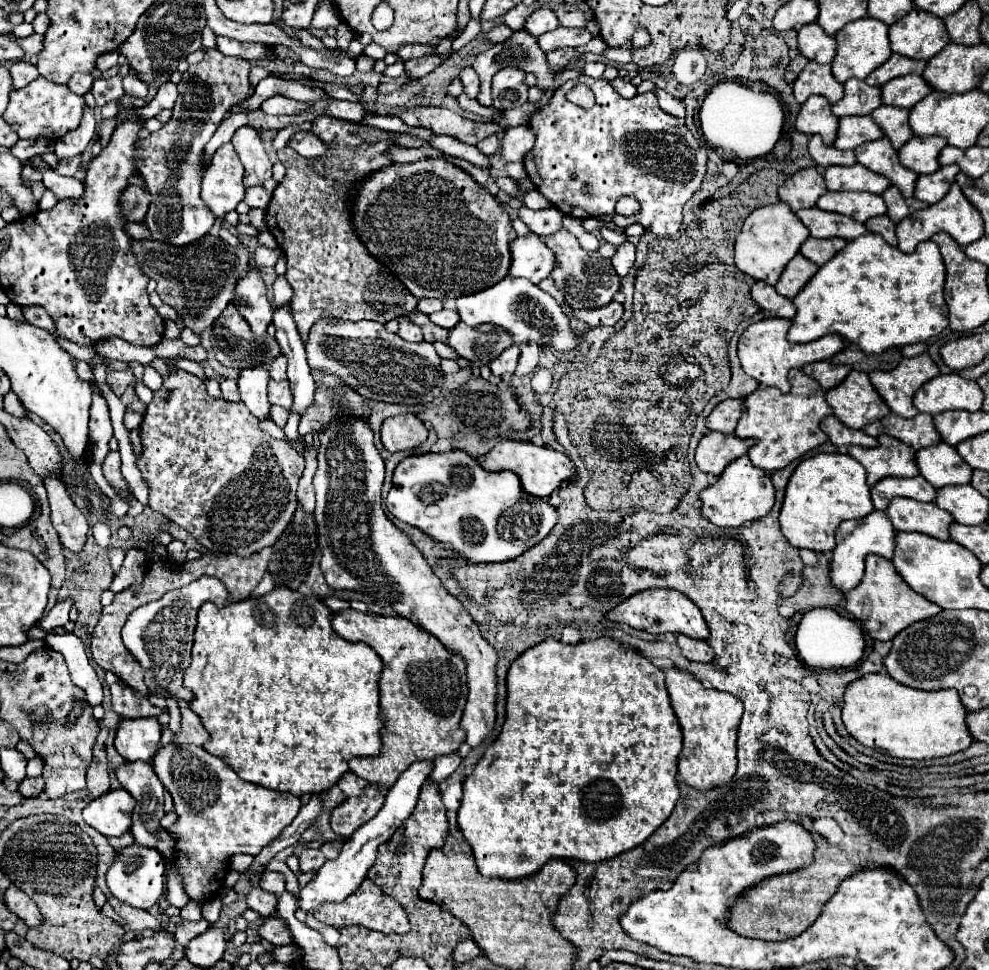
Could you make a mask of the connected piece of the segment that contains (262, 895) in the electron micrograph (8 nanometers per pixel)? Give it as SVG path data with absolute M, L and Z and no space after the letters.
M255 887L247 895L247 905L249 905L249 909L257 911L261 917L271 917L271 913L277 909L277 897L263 891L261 887Z

